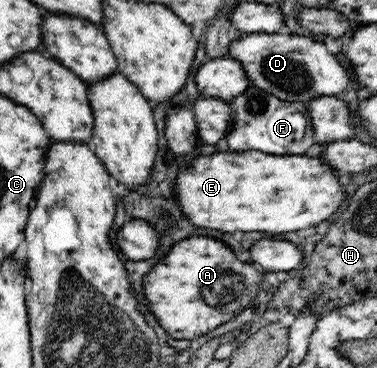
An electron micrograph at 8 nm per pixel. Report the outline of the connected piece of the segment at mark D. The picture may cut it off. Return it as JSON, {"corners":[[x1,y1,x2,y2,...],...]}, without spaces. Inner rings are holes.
{"corners":[[250,33,236,39,228,57,238,59,245,67,253,86,285,101,305,104,317,97,341,95,351,81,351,73,339,56,330,53,325,43,309,36,290,33]]}

